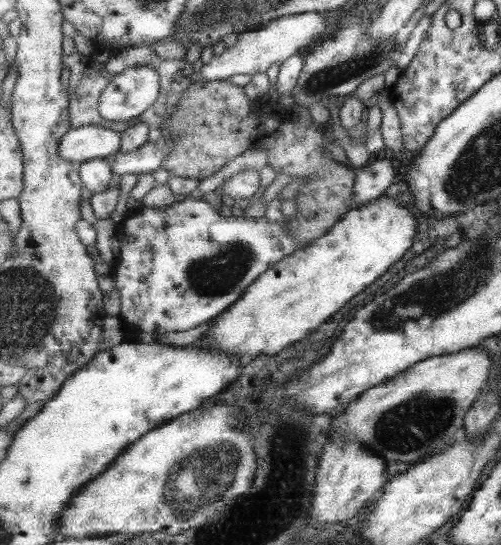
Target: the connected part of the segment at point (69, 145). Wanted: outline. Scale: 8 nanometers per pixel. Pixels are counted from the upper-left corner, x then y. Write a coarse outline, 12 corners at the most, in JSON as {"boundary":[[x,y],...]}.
{"boundary":[[102,125],[71,128],[59,144],[81,164],[118,154],[121,133]]}

